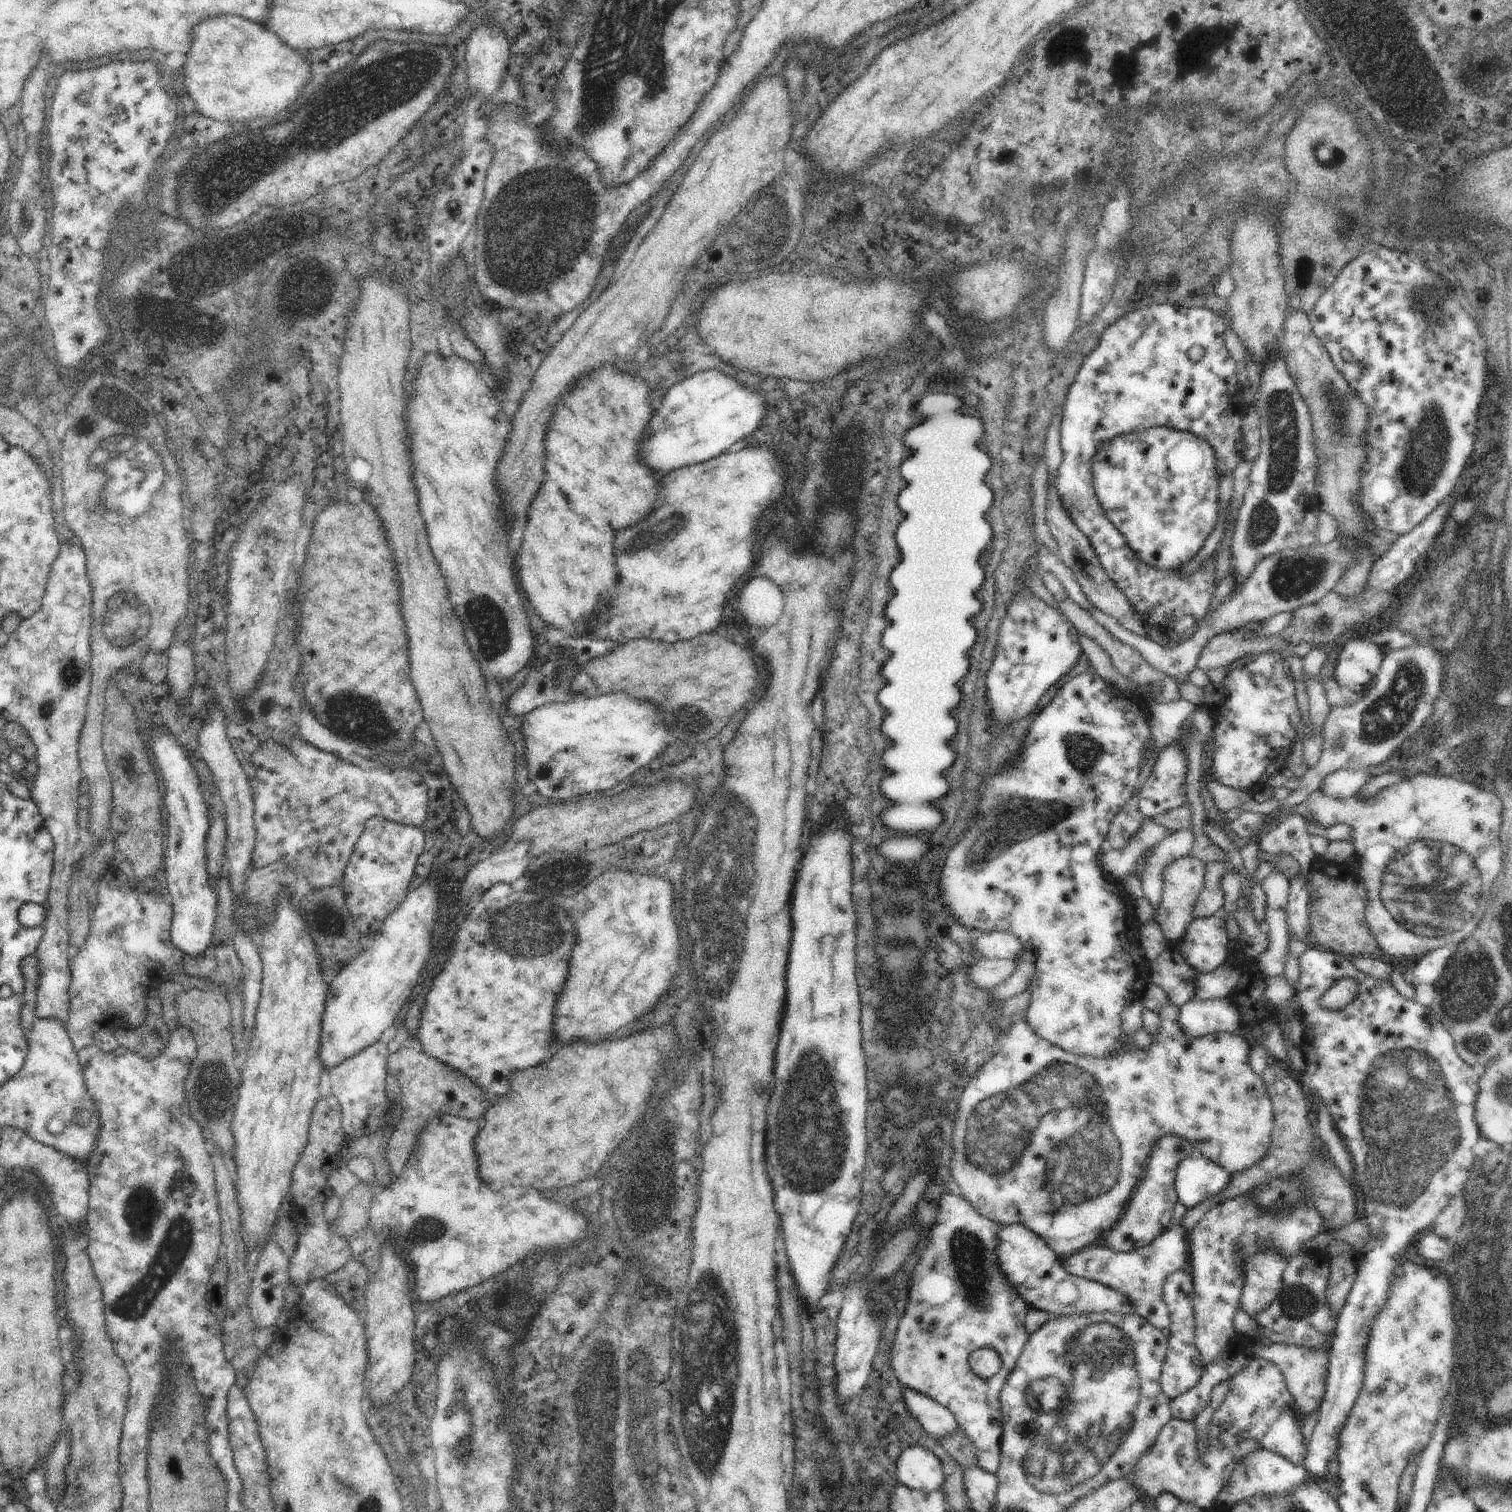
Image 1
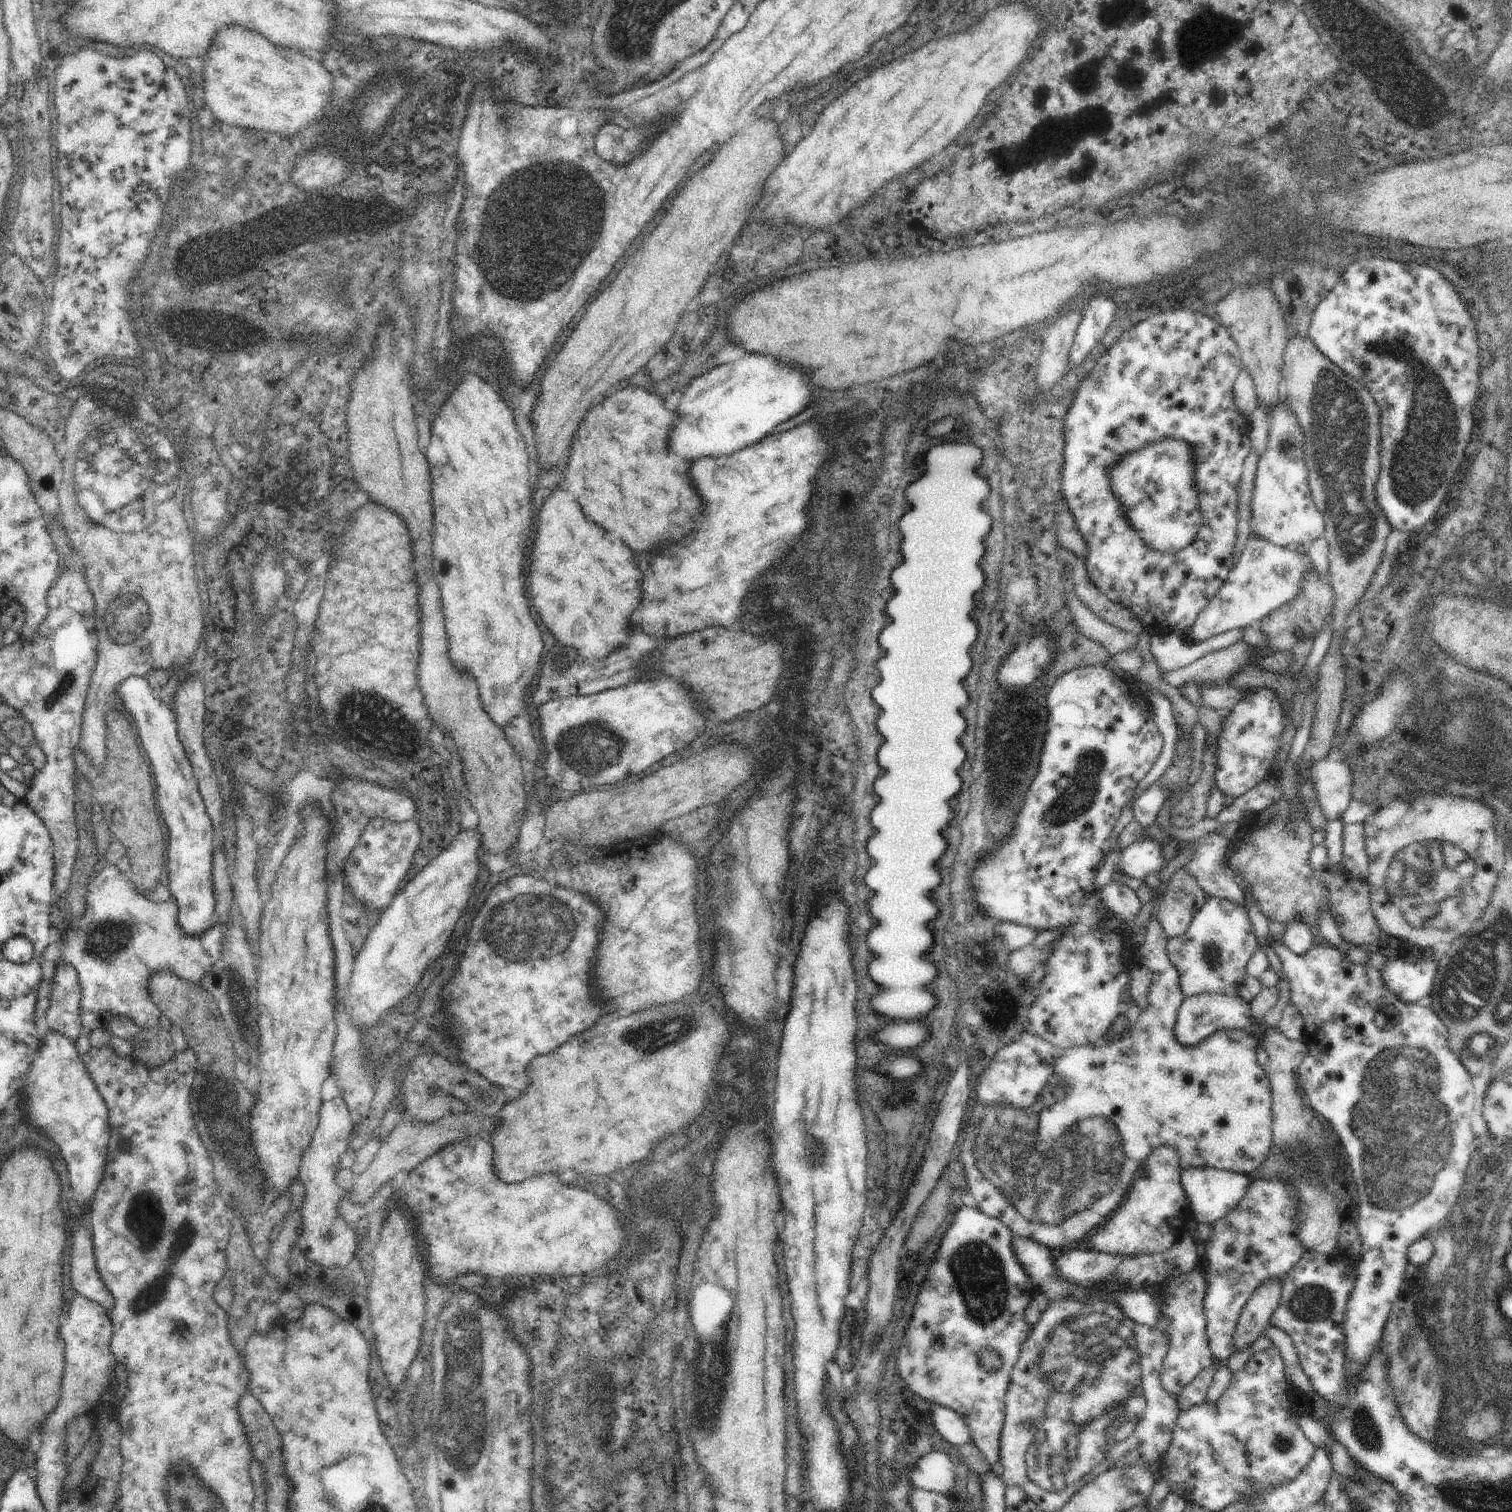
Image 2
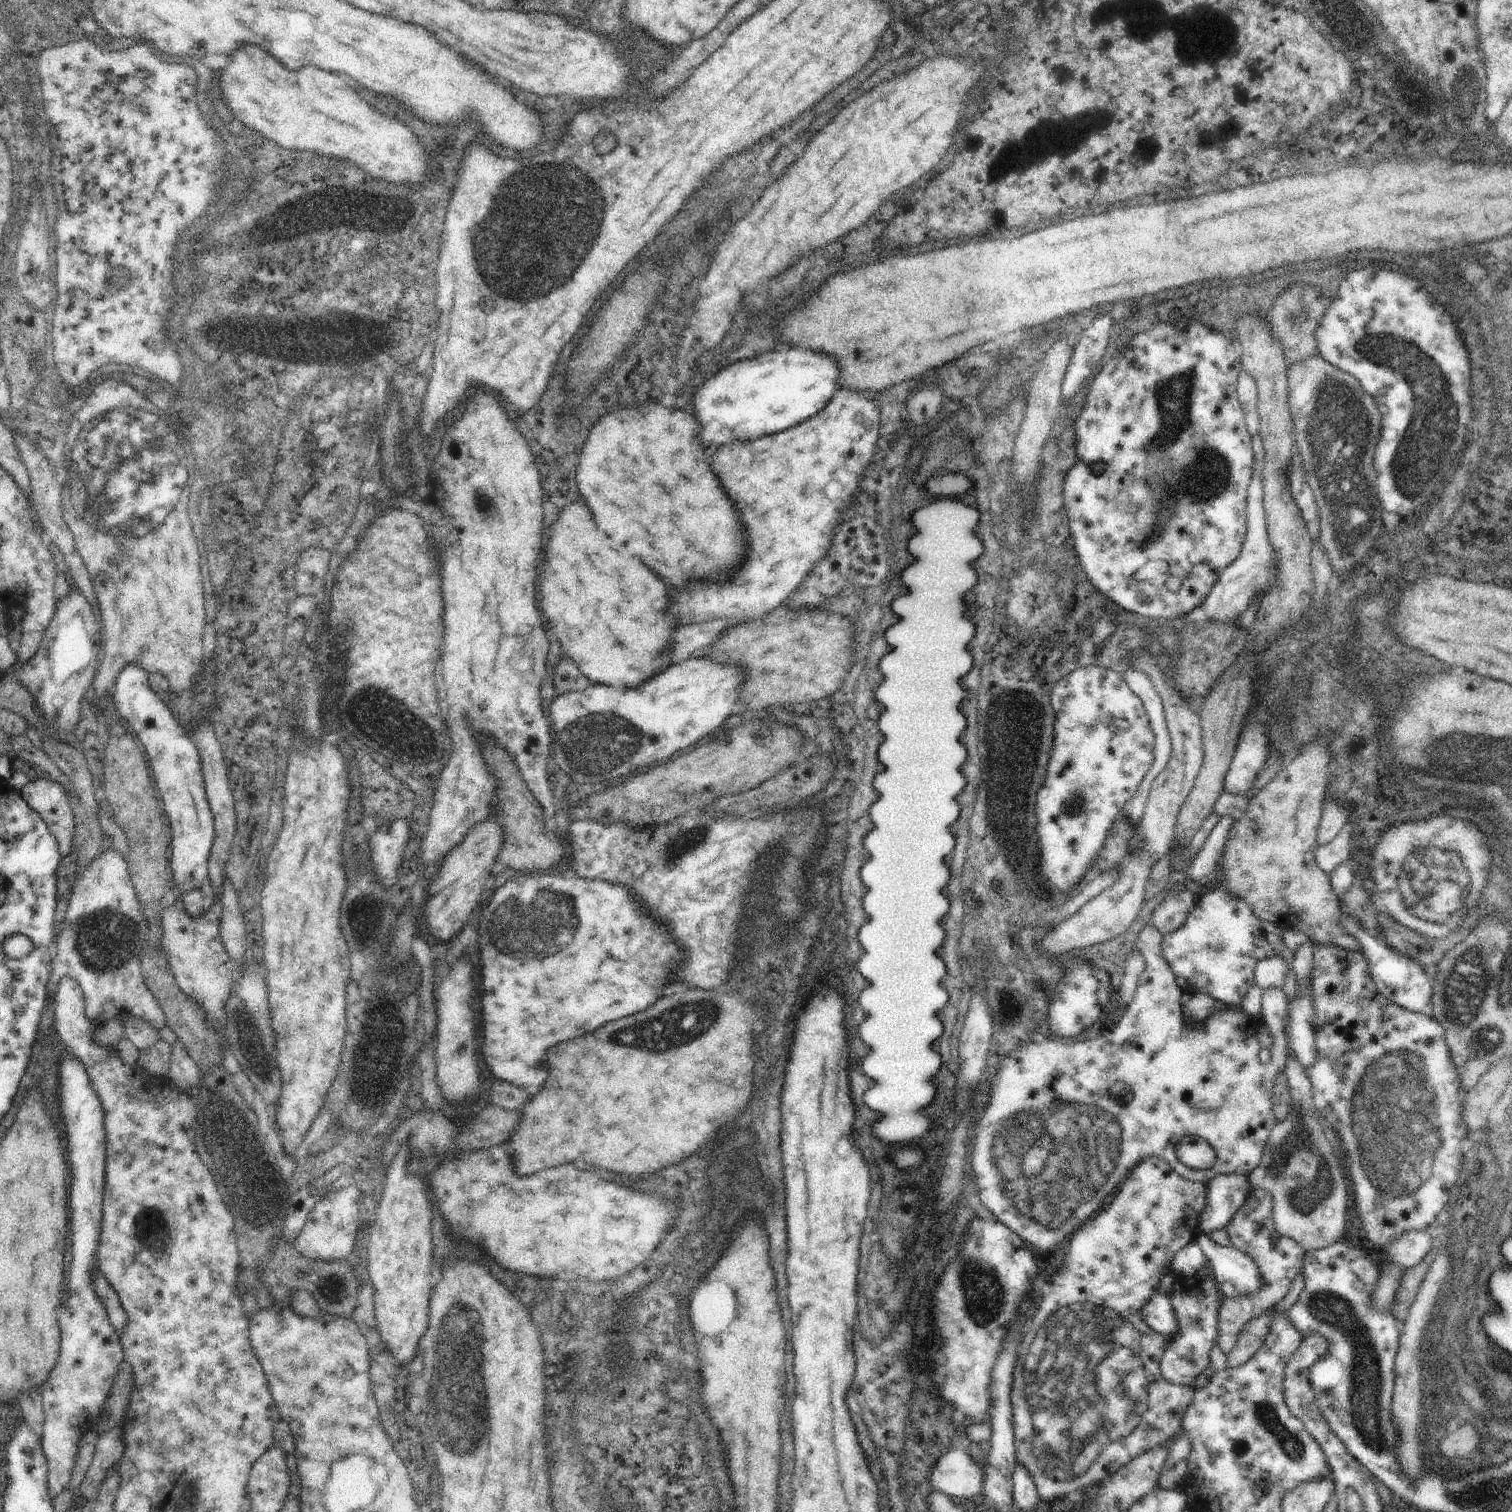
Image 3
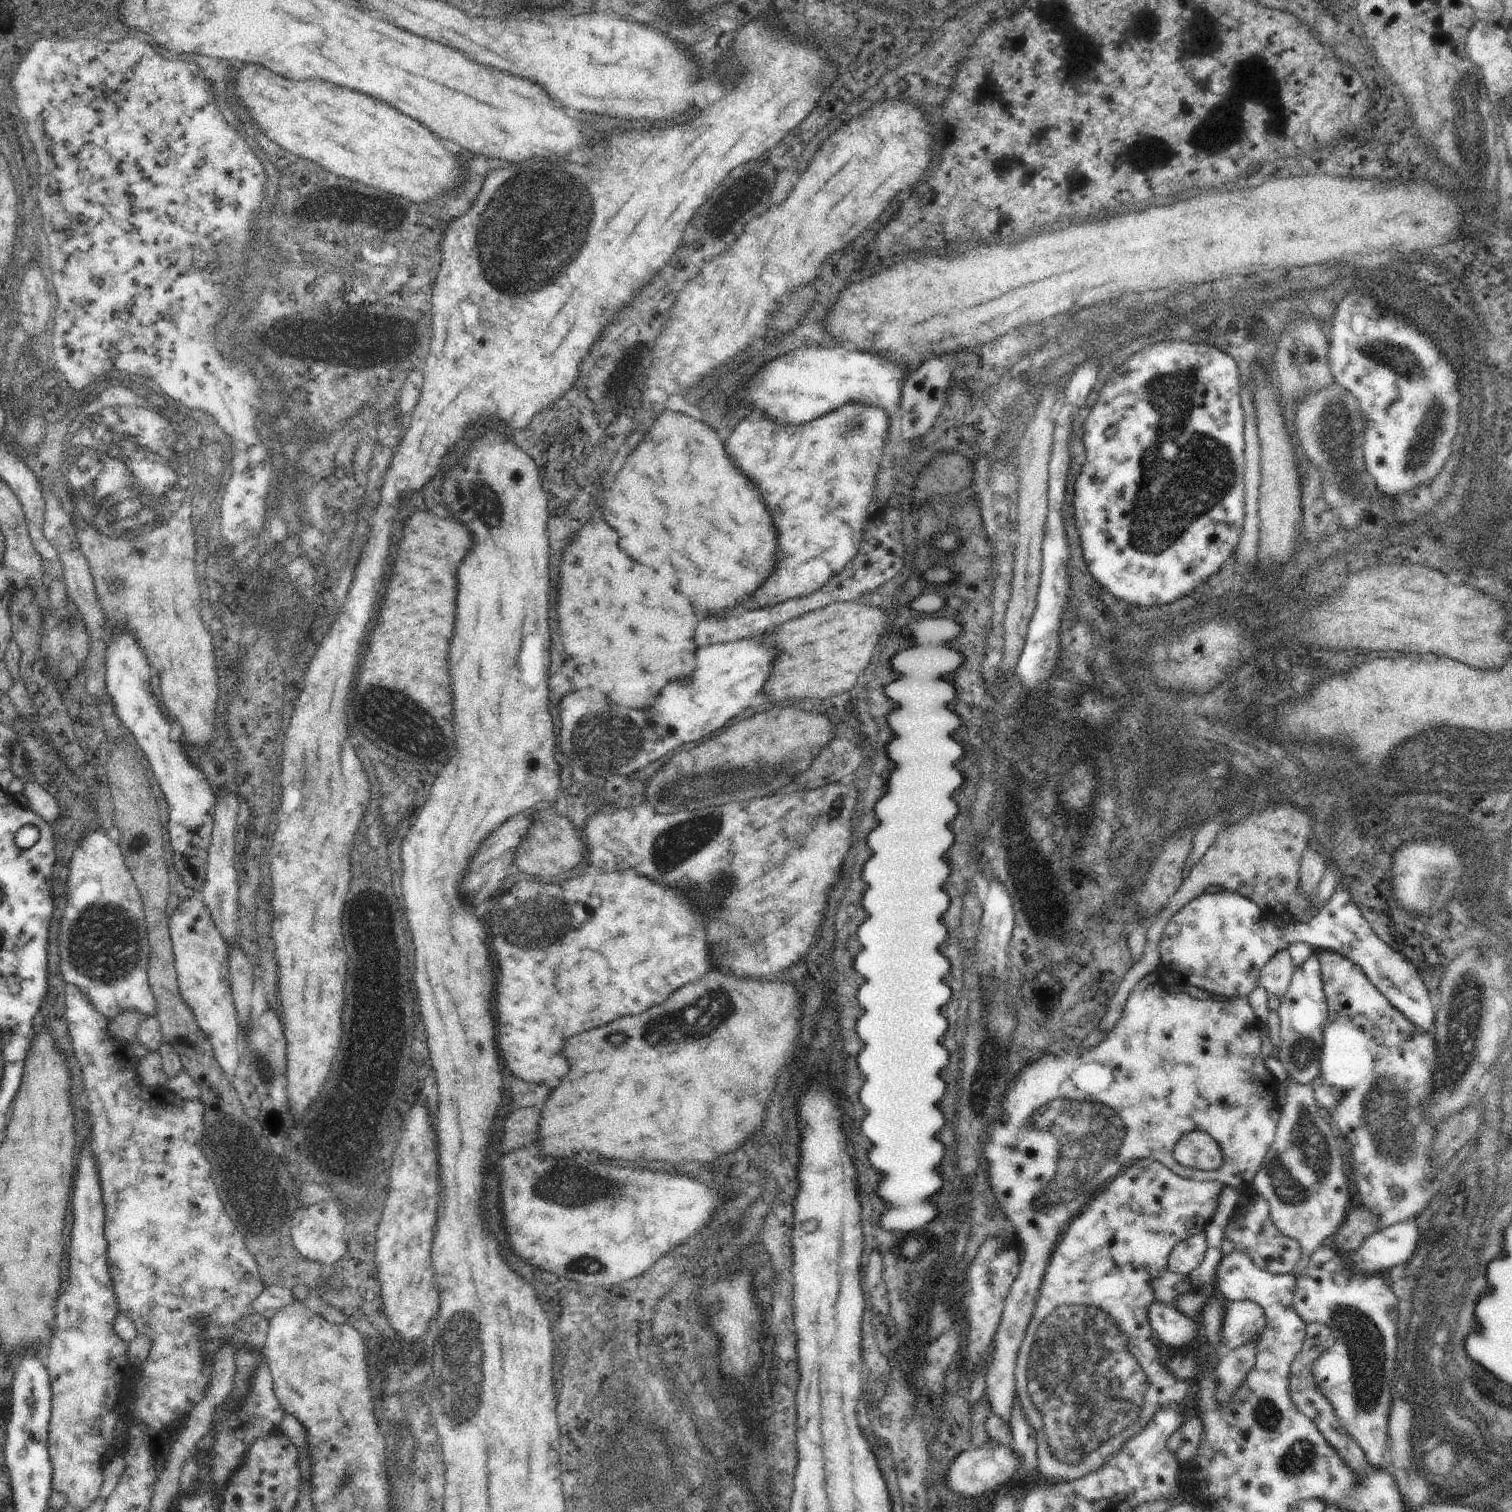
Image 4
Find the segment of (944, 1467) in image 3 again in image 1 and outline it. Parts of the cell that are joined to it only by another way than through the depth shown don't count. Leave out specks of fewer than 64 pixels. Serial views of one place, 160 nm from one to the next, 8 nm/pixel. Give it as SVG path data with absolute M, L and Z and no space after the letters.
M920 1445L909 1446L900 1453L895 1475L899 1484L924 1492L940 1488L945 1479L941 1460Z

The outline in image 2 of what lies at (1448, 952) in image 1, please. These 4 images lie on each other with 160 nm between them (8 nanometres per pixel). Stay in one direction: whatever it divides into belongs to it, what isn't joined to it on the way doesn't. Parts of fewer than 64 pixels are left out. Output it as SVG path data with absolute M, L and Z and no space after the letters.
M1431 956L1416 964L1394 958L1388 959L1380 972L1386 986L1400 1000L1416 1003L1423 996L1431 994L1438 967L1439 961Z

